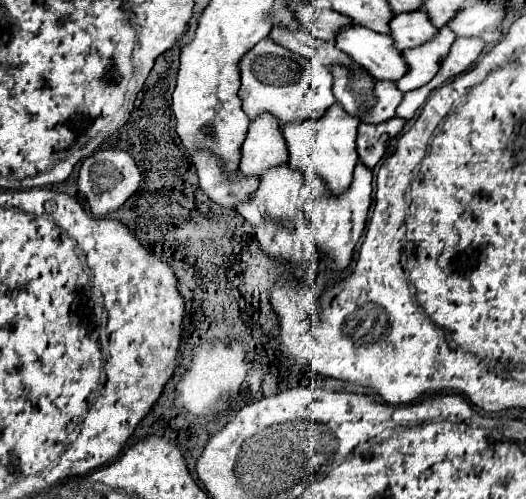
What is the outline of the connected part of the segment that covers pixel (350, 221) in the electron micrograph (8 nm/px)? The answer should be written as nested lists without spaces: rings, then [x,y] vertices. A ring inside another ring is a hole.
[[[358,164],[350,188],[346,190],[346,194],[340,196],[328,196],[326,186],[322,186],[318,178],[304,180],[304,190],[310,190],[308,198],[304,200],[304,212],[308,218],[308,226],[316,232],[316,244],[330,260],[330,268],[342,272],[350,266],[354,248],[366,226],[368,208],[372,202],[372,172],[368,168],[362,168],[362,164]]]

